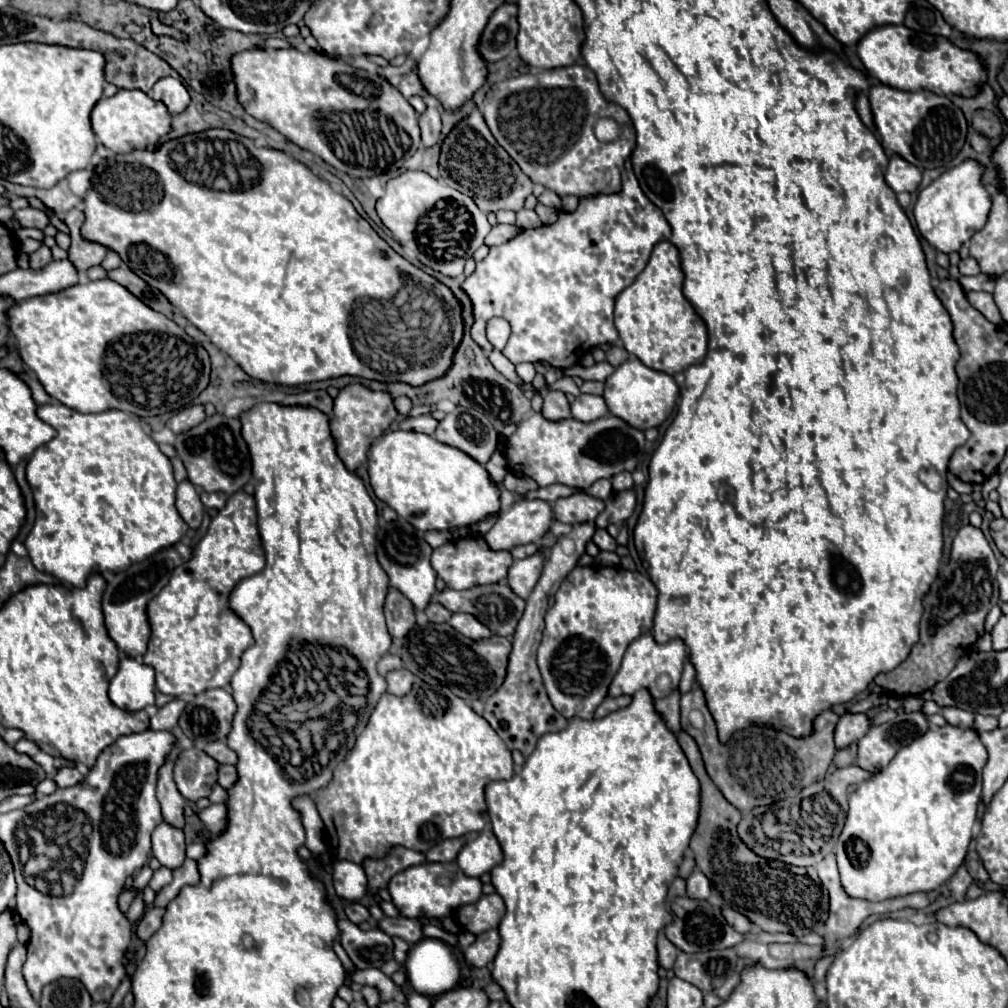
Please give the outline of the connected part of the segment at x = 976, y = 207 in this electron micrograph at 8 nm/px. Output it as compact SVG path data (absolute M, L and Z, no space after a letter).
M965 160L959 166L943 172L937 180L933 180L927 188L919 192L917 204L913 208L917 228L921 236L937 250L937 252L959 252L961 244L967 242L985 222L985 212L991 210L991 196L987 188L979 182L981 166L975 160Z

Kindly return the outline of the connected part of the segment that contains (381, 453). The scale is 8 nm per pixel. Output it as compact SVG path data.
M393 430L385 436L379 436L371 450L369 450L369 480L373 492L379 500L389 504L401 518L411 522L417 530L449 530L455 532L457 528L475 526L489 516L497 516L501 510L501 486L489 476L483 464L477 464L469 454L461 452L459 448L447 446L433 436L419 434L419 432L403 432Z

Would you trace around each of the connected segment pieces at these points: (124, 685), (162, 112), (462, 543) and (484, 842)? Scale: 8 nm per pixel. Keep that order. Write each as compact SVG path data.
M123 656L119 672L109 682L109 700L127 712L155 704L155 672L151 666Z
M117 90L115 96L107 98L103 96L93 112L91 112L91 124L95 136L101 140L101 144L115 154L133 152L137 148L155 148L155 144L171 130L169 112L163 102L155 102L141 90Z
M481 536L447 542L445 546L435 548L433 556L431 556L431 566L435 568L437 576L443 578L445 584L453 590L467 590L477 584L495 584L499 580L505 580L511 564L513 564L513 558L509 552L489 550L489 546L485 544L485 540Z
M491 828L477 832L457 856L457 864L461 866L461 870L473 878L491 872L497 864L501 864L501 860L503 860L503 852Z

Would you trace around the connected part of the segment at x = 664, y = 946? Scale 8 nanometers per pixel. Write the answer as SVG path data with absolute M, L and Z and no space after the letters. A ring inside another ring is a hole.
M663 932L657 936L657 952L659 952L659 964L665 970L671 970L675 964L675 958L677 958L677 948L667 940L667 936Z

